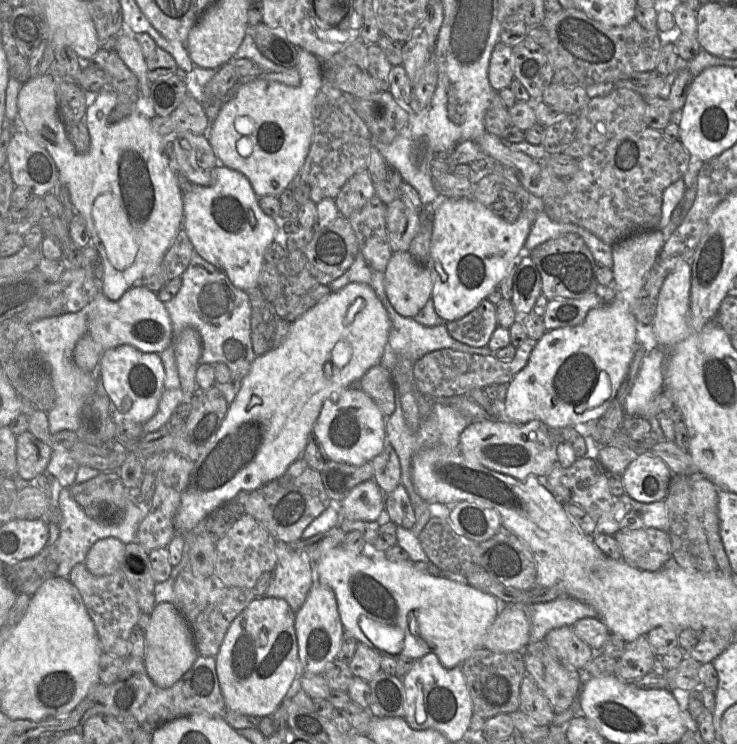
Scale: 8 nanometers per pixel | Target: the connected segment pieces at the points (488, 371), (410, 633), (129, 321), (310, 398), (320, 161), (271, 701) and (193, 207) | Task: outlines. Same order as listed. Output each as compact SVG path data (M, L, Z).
M527 337L516 348L510 361L502 361L494 353L488 356L470 354L449 348L438 349L424 354L413 366L413 376L418 393L433 399L448 399L463 396L474 388L485 388L493 384L509 384L513 377L527 364L537 340Z
M338 546L327 551L314 563L314 567L316 581L335 592L344 629L381 656L396 660L400 657L419 660L428 653L434 653L445 668L459 666L474 650L483 646L484 637L500 612L500 601L492 594L479 590L466 581L419 571L411 560L373 558Z
M134 284L117 301L110 301L102 292L86 307L87 333L102 351L120 345L130 345L143 353L164 351L173 341L173 329L165 304L158 294L141 284Z
M350 283L332 291L291 323L283 342L253 361L214 441L195 461L175 514L177 533L189 533L219 505L232 500L241 491L252 492L279 478L294 461L303 457L324 401L332 391L358 384L370 368L380 363L390 329L391 322L383 303L364 283Z
M323 82L313 104L314 133L305 162L287 188L300 185L310 188L310 199L315 203L330 197L335 199L348 179L366 168L372 135L362 118L347 101L344 92L329 82Z
M261 596L232 621L215 656L216 672L227 710L262 718L272 716L283 702L293 681L303 673L299 669L295 614L286 600Z
M218 164L212 170L212 184L209 186L199 186L194 185L192 190L188 193L183 194L183 210L184 210L184 219L182 228L185 230L188 238L190 239L195 252L197 252L204 260L213 264L218 269L223 271L229 280L235 285L237 288L245 291L250 288L258 287L258 279L260 276L260 272L262 269L263 264L265 263L264 260L264 253L267 247L277 239L278 233L278 225L276 221L265 214L258 204L259 197L253 191L253 188L249 182L249 180L240 172L225 167L224 165Z

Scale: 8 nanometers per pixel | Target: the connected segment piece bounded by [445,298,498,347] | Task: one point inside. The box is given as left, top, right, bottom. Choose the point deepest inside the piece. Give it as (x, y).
(474, 329)

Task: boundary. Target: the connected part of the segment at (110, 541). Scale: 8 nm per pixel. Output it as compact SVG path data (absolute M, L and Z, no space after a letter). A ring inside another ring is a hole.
M115 537L96 541L86 555L85 565L87 569L96 576L114 573L120 568L125 545Z

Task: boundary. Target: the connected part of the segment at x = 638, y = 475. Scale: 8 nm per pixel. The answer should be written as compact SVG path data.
M641 452L621 474L625 494L642 503L664 500L672 478L665 462L647 452Z

